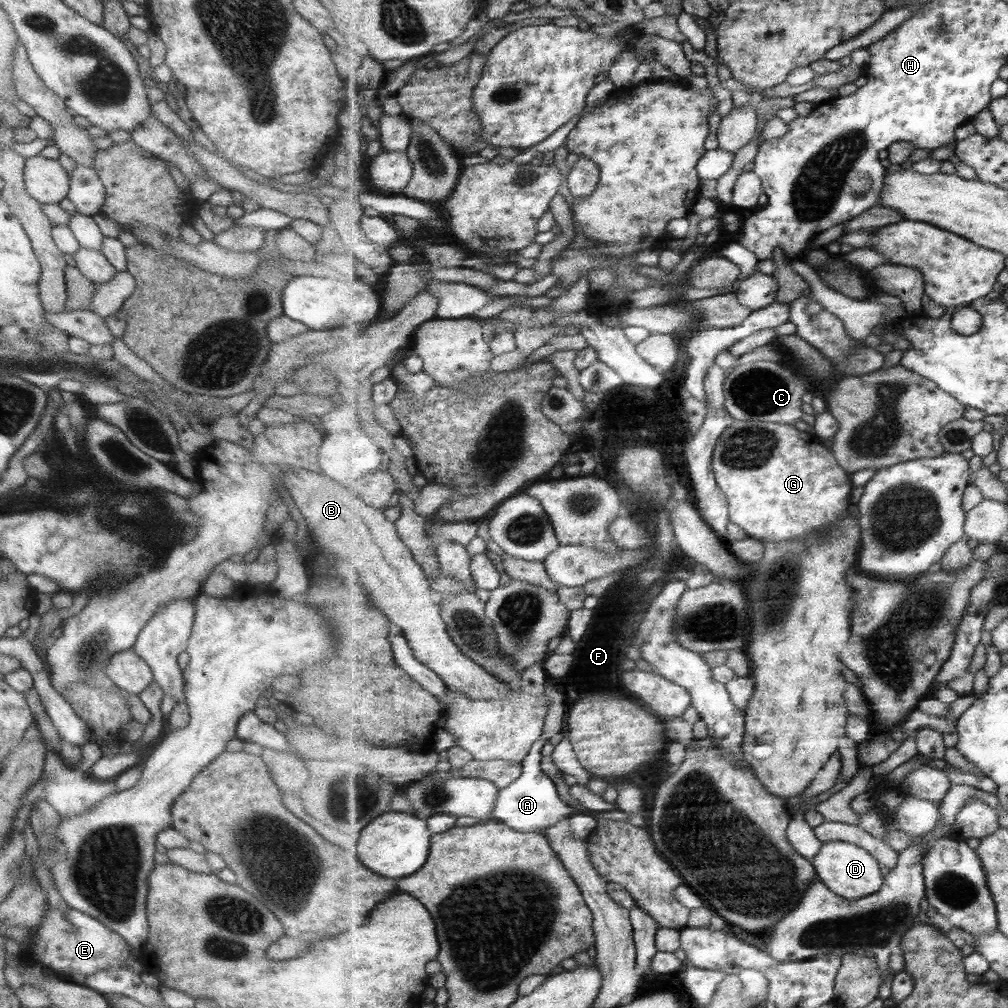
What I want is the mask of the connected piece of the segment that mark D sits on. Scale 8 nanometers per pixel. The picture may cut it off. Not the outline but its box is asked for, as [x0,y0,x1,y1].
[813,840,886,901]

